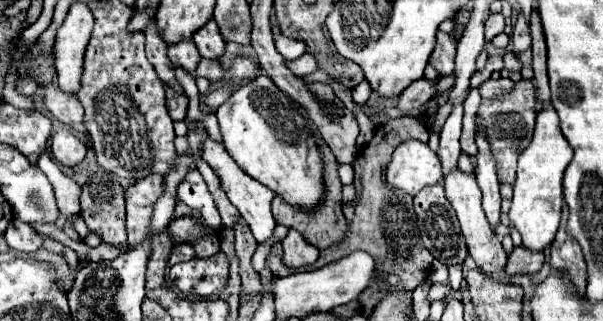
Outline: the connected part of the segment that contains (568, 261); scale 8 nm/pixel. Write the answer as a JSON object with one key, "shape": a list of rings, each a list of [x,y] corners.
{"shape":[[[567,208],[563,210],[561,226],[551,244],[549,264],[551,264],[551,268],[565,270],[565,274],[569,274],[573,278],[573,286],[577,286],[577,294],[585,296],[585,286],[587,286],[585,260],[581,254],[581,246],[575,242],[575,238],[569,238],[565,224],[567,224]]]}

